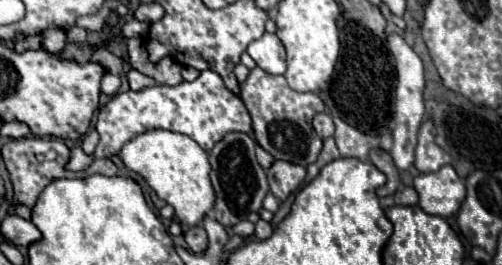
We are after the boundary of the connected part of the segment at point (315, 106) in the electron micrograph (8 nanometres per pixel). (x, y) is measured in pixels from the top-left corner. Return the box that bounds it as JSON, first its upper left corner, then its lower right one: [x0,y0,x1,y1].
[240,67,324,167]

